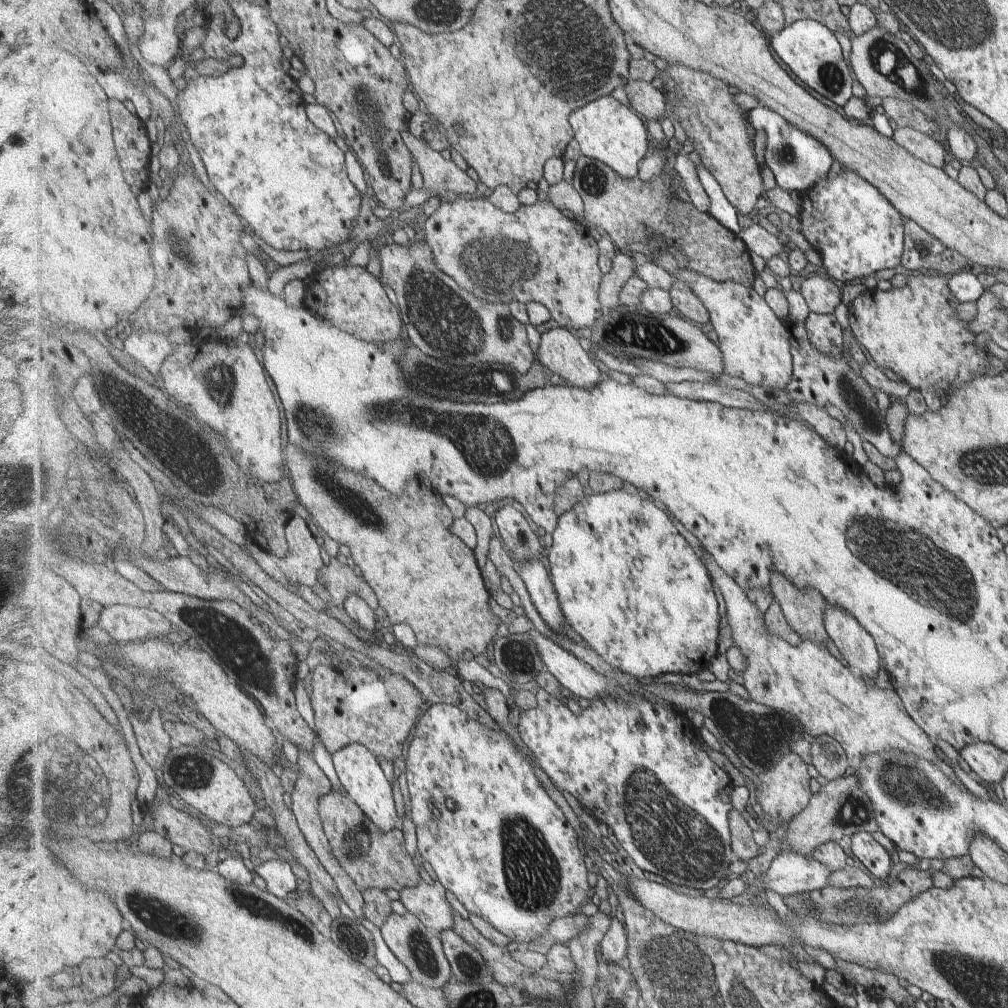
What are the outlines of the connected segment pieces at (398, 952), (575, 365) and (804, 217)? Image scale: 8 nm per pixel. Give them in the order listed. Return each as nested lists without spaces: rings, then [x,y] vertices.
[[[393,913],[381,927],[383,937],[390,950],[410,970],[412,980],[423,986],[444,989],[454,978],[453,967],[448,959],[441,936],[430,929],[416,914]]]
[[[565,327],[552,328],[541,335],[537,360],[574,387],[594,389],[606,378],[580,344],[580,338]]]
[[[842,166],[842,170],[836,176],[830,174],[830,176],[823,177],[803,195],[803,210],[800,216],[803,226],[802,233],[820,254],[823,266],[834,280],[854,284],[857,279],[861,280],[867,276],[874,277],[878,271],[894,269],[896,264],[900,264],[900,256],[904,249],[901,212],[858,171]]]

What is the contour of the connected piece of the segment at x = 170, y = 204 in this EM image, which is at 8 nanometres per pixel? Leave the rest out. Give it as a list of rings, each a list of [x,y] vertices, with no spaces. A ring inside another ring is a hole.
[[[186,165],[178,174],[177,182],[180,182],[178,190],[164,198],[154,199],[153,222],[154,226],[154,244],[152,244],[152,262],[156,268],[156,286],[150,294],[150,298],[142,304],[138,314],[134,314],[134,323],[140,330],[152,332],[157,335],[170,334],[170,330],[178,330],[178,326],[196,332],[208,328],[218,328],[226,325],[226,322],[232,316],[240,315],[243,302],[245,301],[245,290],[252,284],[250,268],[245,260],[245,254],[248,250],[242,246],[240,238],[244,232],[240,214],[231,204],[224,205],[222,196],[217,191],[212,192],[200,178],[193,172],[189,165]],[[194,194],[200,200],[200,210],[192,210]]]

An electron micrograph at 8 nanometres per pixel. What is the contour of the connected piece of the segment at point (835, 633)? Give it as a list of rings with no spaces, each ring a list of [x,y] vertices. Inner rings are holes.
[[[830,600],[825,624],[829,636],[850,666],[873,682],[873,676],[878,676],[878,669],[884,667],[874,636],[852,612],[847,612],[841,605],[834,605]]]

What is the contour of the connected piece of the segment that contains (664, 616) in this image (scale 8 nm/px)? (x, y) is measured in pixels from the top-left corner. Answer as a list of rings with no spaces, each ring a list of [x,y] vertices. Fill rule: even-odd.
[[[617,489],[610,493],[596,493],[593,496],[584,496],[582,500],[565,512],[561,516],[561,524],[552,534],[553,545],[549,549],[548,556],[551,565],[551,576],[557,589],[559,600],[565,612],[566,621],[587,643],[592,647],[602,659],[610,665],[620,669],[624,673],[634,677],[644,678],[650,676],[661,676],[664,674],[674,673],[677,675],[699,674],[709,670],[717,657],[721,653],[721,621],[723,617],[723,600],[712,575],[708,574],[708,566],[702,562],[698,552],[692,548],[692,544],[682,536],[674,520],[670,518],[667,510],[660,508],[653,498],[648,497],[643,492],[628,492],[628,490]]]

